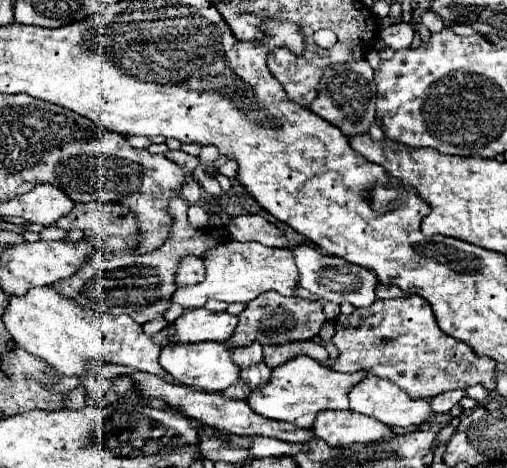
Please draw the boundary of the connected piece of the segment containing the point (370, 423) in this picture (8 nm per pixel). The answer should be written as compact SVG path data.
M322 410L312 426L314 434L330 446L350 446L356 442L392 440L396 434L382 422L352 410Z

